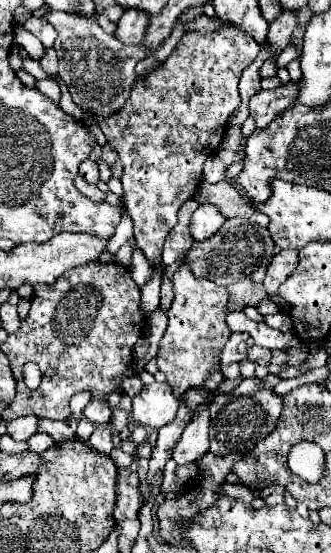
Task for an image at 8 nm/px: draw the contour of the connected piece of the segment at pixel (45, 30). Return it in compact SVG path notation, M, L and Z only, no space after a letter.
M32 16L32 18L26 20L24 28L26 28L28 32L32 32L32 34L34 34L46 48L52 48L52 46L54 46L56 30L54 30L52 24L48 24L44 18L36 18L36 16Z

